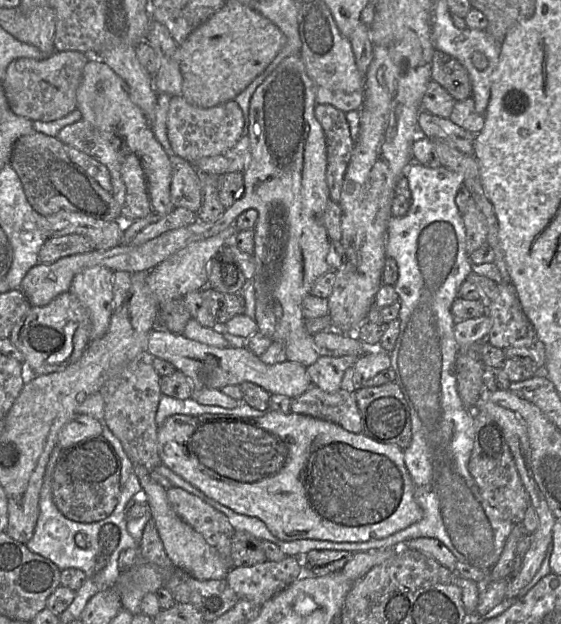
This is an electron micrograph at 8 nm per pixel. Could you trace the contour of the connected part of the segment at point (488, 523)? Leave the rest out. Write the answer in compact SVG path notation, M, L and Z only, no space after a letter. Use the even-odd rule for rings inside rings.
M414 161L406 168L405 177L411 191L411 206L406 215L392 216L387 227L386 255L395 259L398 265L399 277L394 288L401 304L398 316L399 335L394 349L390 352L390 358L391 368L396 374L395 382L404 395L411 417L412 441L403 450L403 457L414 484L415 500L423 510L422 519L390 536L367 542L304 539L283 543L283 540L275 537L258 518L236 513L205 494L203 501L223 513L235 530L246 531L259 540L274 542L287 556L302 557L311 550L368 551L402 546L409 540L426 537L441 541L458 561L487 572L498 562L515 524L507 520L482 497L468 468L474 444L475 413L464 406L457 389L456 359L459 345L454 336L456 320L451 310L453 302L459 296L462 283L472 272L472 262L466 251L466 232L462 213L455 202L464 177L444 166L431 168Z

